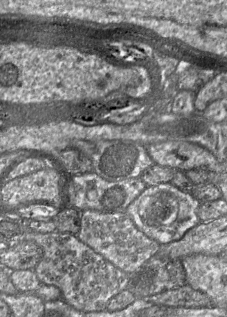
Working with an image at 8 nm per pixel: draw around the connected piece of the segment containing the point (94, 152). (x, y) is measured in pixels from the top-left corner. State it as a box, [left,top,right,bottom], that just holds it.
[71,140,154,181]

